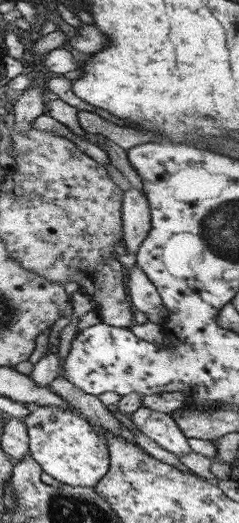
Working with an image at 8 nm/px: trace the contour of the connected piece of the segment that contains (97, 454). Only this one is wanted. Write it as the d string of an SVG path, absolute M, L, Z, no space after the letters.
M38 406L22 418L22 424L26 425L29 456L62 485L93 488L107 473L109 453L104 439L74 409Z

